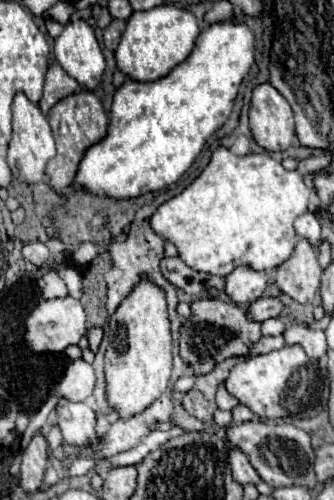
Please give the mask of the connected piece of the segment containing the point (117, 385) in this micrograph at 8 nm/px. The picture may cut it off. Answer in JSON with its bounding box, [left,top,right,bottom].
[105,280,173,418]

